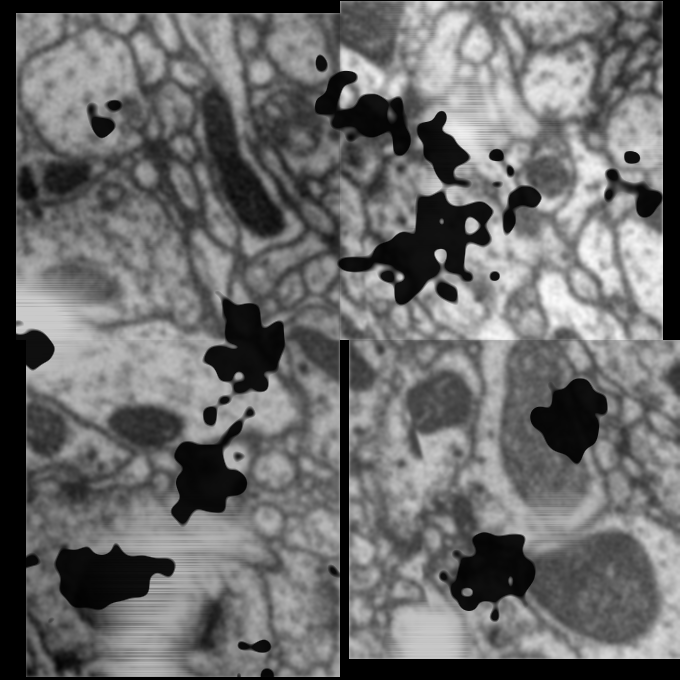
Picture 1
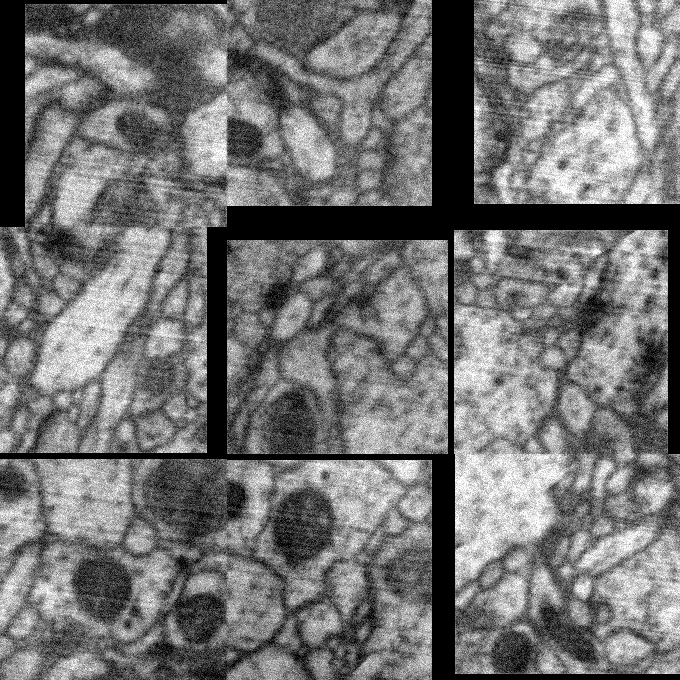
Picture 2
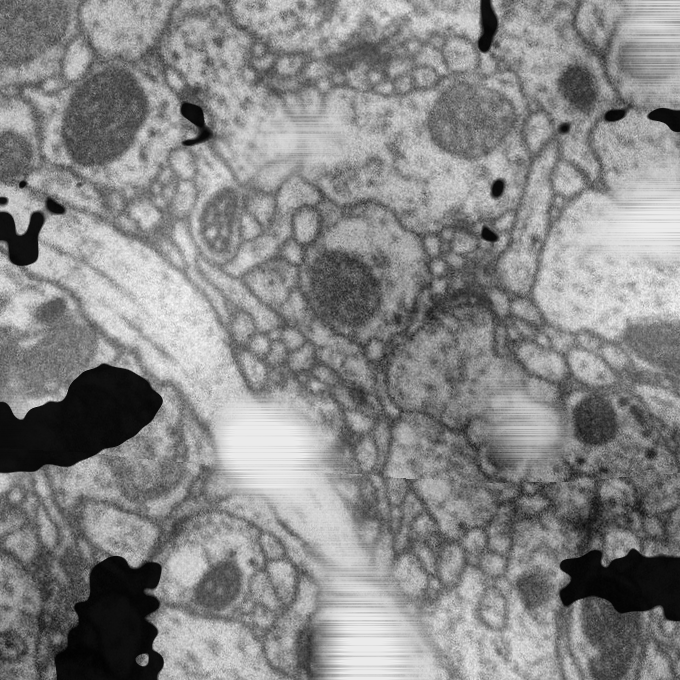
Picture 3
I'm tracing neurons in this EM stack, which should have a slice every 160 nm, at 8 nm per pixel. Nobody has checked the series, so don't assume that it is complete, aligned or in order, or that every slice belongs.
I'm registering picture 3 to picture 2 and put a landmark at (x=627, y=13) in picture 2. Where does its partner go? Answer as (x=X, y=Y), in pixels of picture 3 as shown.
(x=271, y=254)

